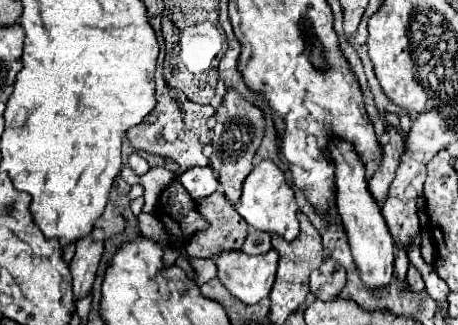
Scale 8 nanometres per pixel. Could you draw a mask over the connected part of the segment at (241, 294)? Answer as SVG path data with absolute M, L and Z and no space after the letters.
M274 249L262 255L226 251L216 257L216 277L236 299L254 305L262 297L268 297L276 279L276 265L278 253Z

